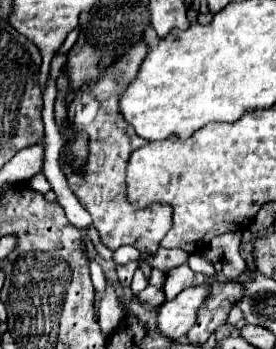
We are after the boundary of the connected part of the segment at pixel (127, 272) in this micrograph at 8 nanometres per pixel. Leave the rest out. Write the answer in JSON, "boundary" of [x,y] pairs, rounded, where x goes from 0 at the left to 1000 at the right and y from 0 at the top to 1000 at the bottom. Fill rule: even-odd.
{"boundary":[[[467,751],[467,756],[424,768],[424,791],[431,791],[431,808],[438,808],[446,825],[467,825],[467,808],[475,808],[475,791],[482,791],[489,768],[496,768],[496,751]]]}

